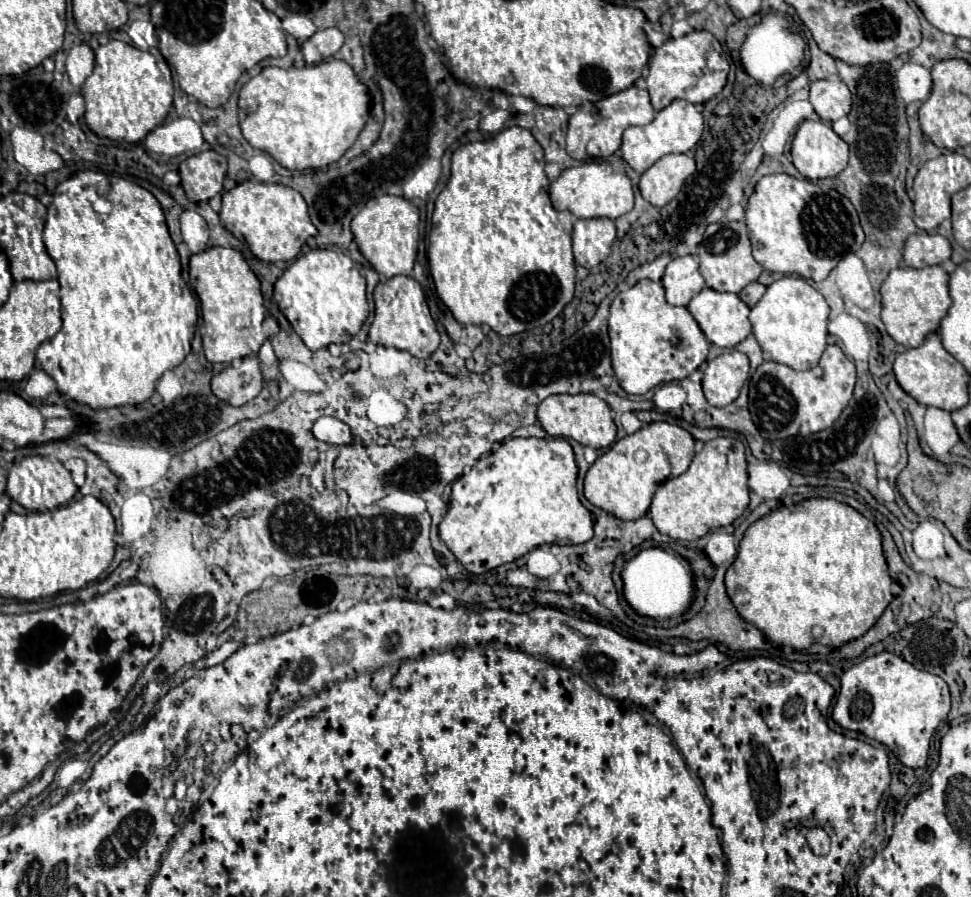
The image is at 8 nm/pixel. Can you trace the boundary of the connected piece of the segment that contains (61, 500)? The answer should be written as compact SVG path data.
M26 456L22 462L12 464L8 472L8 494L14 502L22 504L26 510L54 510L56 506L66 504L78 492L78 486L72 482L70 472L56 458L46 456Z

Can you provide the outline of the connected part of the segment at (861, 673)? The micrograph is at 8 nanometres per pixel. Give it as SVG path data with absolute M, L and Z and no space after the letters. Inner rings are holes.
M885 651L846 670L840 684L842 690L832 710L836 724L888 746L908 768L926 766L930 738L950 712L948 684L940 676L916 670L900 656Z

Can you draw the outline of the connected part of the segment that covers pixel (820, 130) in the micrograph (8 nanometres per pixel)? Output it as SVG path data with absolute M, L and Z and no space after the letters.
M804 120L798 130L796 136L792 140L792 162L796 166L796 170L808 178L808 180L818 180L818 178L834 178L838 176L846 164L848 164L848 144L832 130L832 126L824 124L824 122L812 122L812 120Z

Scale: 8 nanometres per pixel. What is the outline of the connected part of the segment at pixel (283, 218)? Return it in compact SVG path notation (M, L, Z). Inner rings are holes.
M242 182L224 192L220 222L238 240L246 242L250 252L264 262L288 262L298 256L310 236L316 236L316 228L308 218L308 206L302 194L282 184Z

